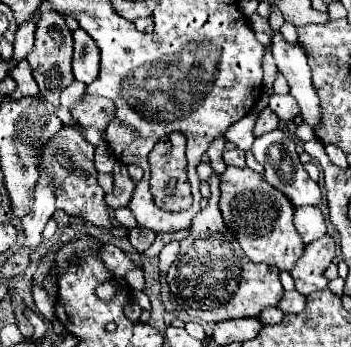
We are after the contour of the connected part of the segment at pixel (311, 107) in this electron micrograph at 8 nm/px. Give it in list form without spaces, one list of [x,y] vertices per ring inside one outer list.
[[[272,30],[272,56],[278,70],[290,84],[290,94],[296,98],[302,110],[302,120],[310,126],[318,124],[318,96],[314,94],[310,68],[306,54],[298,42],[290,44],[284,40],[282,32]]]

